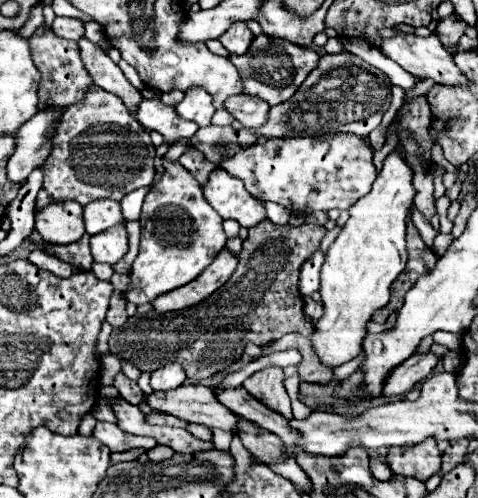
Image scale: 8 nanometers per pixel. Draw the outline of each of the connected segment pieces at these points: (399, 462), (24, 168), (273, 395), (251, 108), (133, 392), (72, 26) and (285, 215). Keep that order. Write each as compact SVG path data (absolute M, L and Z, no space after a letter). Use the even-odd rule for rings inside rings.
M429 438L411 448L389 448L389 466L393 474L413 476L425 482L441 468L441 452L437 448L437 440Z
M61 108L39 110L31 120L27 120L15 134L17 148L7 164L7 178L11 182L23 182L35 166L43 164L51 152L51 140L45 138L49 124L61 118Z
M267 366L267 368L255 372L253 376L249 376L249 378L243 382L243 388L245 388L251 396L255 396L255 398L261 400L263 404L267 404L269 408L281 412L281 414L287 416L287 418L293 418L293 416L291 416L289 394L285 392L283 380L285 380L283 368L279 368L279 366Z
M249 94L231 96L225 100L225 108L245 128L261 128L261 124L269 120L269 104L265 104L265 100L257 100L257 96L249 96Z
M117 374L115 378L115 388L119 390L119 394L133 406L139 406L143 402L143 392L137 386L137 382L131 382L125 374Z
M55 18L53 24L51 24L51 30L59 36L59 38L65 38L65 40L79 40L85 32L83 28L83 22L77 20L77 18Z
M265 202L265 208L267 208L267 218L269 218L271 222L275 222L275 224L287 224L289 218L291 218L289 210L287 210L285 206L281 206L281 204Z

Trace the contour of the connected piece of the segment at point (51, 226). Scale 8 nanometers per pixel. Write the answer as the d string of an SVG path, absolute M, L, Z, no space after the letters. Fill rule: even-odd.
M75 200L53 202L35 214L35 228L45 242L73 244L83 234L83 206Z

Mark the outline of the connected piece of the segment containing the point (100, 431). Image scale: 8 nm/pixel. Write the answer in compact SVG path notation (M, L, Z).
M97 422L93 436L103 442L111 452L125 452L129 448L153 448L157 442L149 440L147 436L135 436L129 432L123 432L117 424L111 422Z

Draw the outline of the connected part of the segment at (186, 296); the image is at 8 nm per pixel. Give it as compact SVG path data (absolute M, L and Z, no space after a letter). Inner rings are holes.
M223 248L215 256L213 264L209 264L209 268L205 268L205 272L197 276L197 280L173 292L167 292L165 296L159 296L157 300L153 300L153 306L157 312L171 312L195 306L201 300L209 298L217 288L221 288L231 278L235 268L237 268L237 256L231 254L227 248Z

